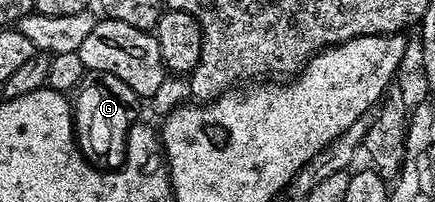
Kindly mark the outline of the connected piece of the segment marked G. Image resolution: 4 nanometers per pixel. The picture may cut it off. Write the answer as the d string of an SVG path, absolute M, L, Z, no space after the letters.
M102 72L86 75L80 85L80 92L81 97L78 98L77 104L75 100L75 132L79 137L83 155L95 168L102 170L116 169L125 159L129 130L138 119L137 104L139 104L139 97L131 90L131 86L119 82L119 78L115 78L111 74L103 74Z

